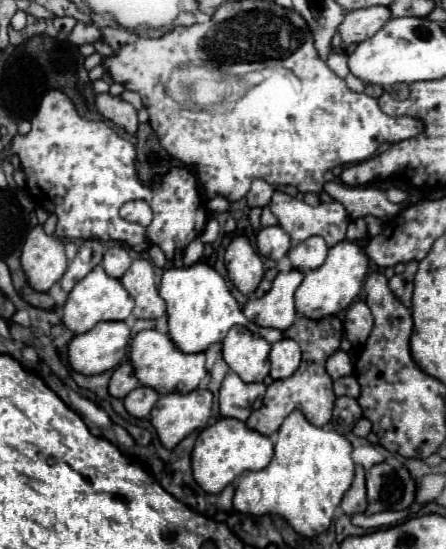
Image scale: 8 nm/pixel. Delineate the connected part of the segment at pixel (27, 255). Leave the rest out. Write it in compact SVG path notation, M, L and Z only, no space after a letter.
M37 224L27 236L21 256L29 284L39 292L47 292L65 274L67 264L63 242L45 234L43 225Z

